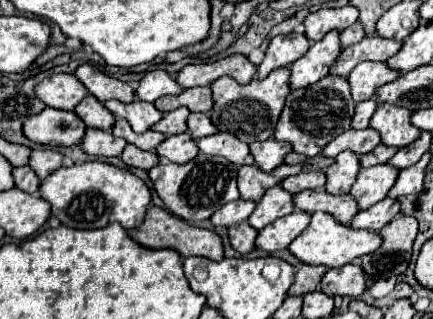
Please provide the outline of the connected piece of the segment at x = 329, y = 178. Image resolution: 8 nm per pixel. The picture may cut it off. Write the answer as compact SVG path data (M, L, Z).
M342 151L340 155L336 155L334 163L324 171L326 173L324 191L332 193L332 195L348 193L352 183L356 181L358 171L360 171L358 155L352 151Z

